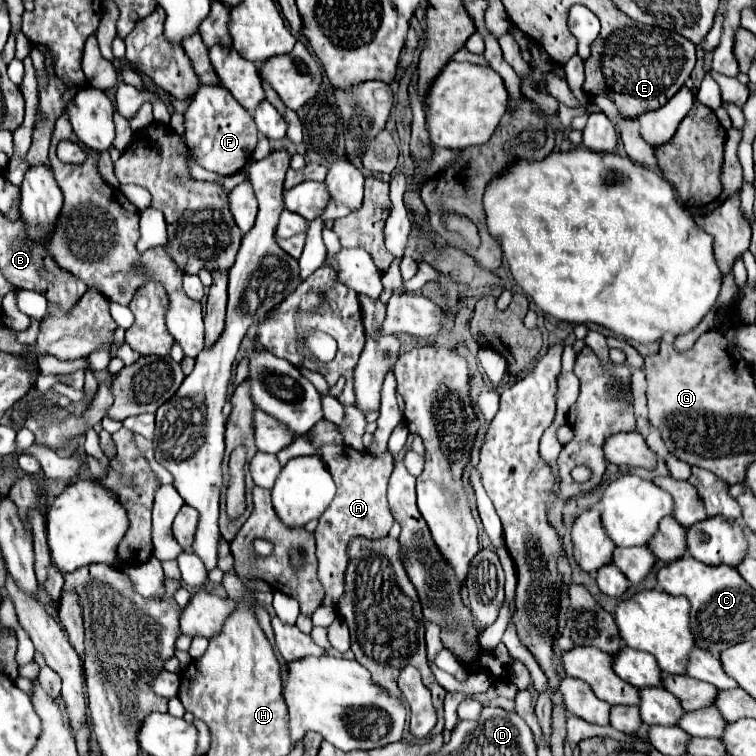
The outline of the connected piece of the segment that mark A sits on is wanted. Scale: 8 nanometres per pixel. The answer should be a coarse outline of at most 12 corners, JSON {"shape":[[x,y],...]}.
{"shape":[[324,446],[336,496],[316,526],[324,606],[344,594],[346,548],[394,522],[392,456]]}

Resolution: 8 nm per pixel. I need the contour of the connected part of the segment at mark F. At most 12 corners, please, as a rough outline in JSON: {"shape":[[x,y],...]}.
{"shape":[[200,86],[186,114],[190,156],[240,172],[258,142],[224,86]]}

